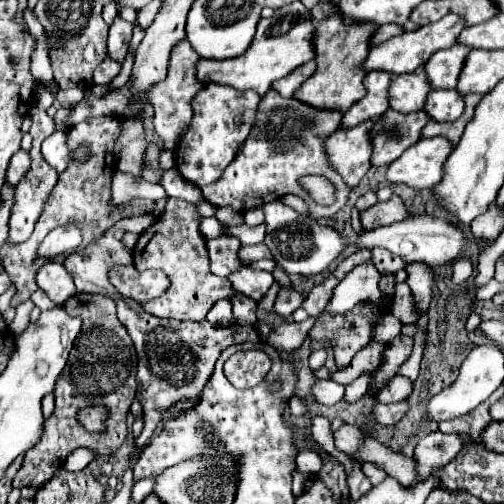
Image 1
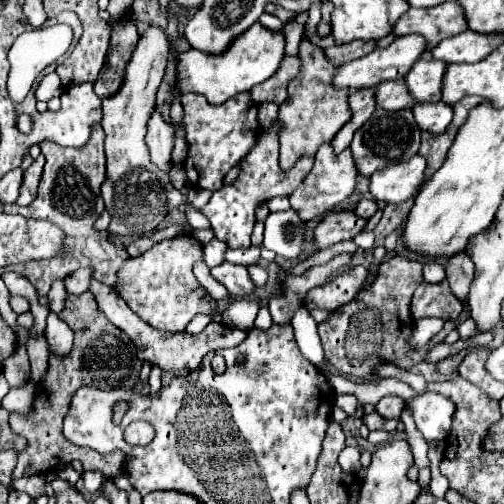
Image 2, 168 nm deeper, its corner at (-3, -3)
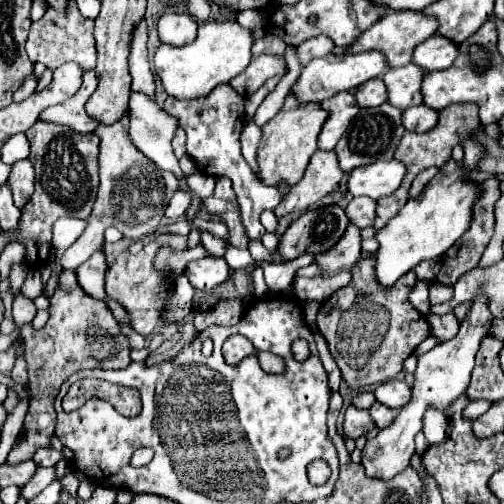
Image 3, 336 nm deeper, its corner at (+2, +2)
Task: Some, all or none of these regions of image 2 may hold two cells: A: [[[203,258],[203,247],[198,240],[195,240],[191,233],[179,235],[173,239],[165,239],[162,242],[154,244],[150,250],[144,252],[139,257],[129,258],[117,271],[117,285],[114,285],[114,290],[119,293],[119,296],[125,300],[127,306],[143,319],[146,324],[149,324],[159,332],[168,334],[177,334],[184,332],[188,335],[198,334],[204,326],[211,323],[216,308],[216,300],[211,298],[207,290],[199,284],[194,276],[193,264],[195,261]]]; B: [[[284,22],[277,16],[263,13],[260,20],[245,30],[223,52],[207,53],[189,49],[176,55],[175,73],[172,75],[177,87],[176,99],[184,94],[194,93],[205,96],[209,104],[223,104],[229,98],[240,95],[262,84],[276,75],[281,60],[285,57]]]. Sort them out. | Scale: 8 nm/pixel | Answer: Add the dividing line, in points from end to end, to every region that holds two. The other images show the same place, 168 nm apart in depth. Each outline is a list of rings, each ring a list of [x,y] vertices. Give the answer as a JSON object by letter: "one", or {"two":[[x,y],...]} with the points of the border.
{"A":{"two":[[212,316],[206,313],[199,313],[185,327],[184,331]]},"B":{"two":[[258,20],[272,31],[281,31]]}}

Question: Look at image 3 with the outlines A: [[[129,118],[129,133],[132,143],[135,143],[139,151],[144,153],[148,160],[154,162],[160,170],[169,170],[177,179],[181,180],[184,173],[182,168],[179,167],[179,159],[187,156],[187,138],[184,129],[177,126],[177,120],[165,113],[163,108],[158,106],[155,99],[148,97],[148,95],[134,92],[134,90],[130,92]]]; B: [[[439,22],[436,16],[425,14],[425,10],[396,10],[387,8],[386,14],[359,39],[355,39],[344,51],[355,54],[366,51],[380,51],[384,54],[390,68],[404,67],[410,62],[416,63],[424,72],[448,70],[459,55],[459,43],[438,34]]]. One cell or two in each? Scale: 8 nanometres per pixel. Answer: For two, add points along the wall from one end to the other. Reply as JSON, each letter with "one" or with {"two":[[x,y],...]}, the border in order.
{"A":{"two":[[177,126],[171,137],[170,144],[173,155],[178,160]]},"B":{"two":[[437,34],[431,34],[414,48],[411,57],[412,61]]}}

